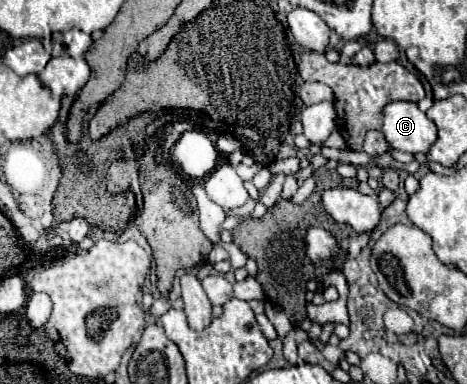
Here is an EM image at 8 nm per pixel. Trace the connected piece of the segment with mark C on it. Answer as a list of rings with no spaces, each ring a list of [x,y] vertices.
[[[392,101],[384,107],[382,133],[386,141],[404,153],[426,153],[436,141],[436,125],[410,101]]]

